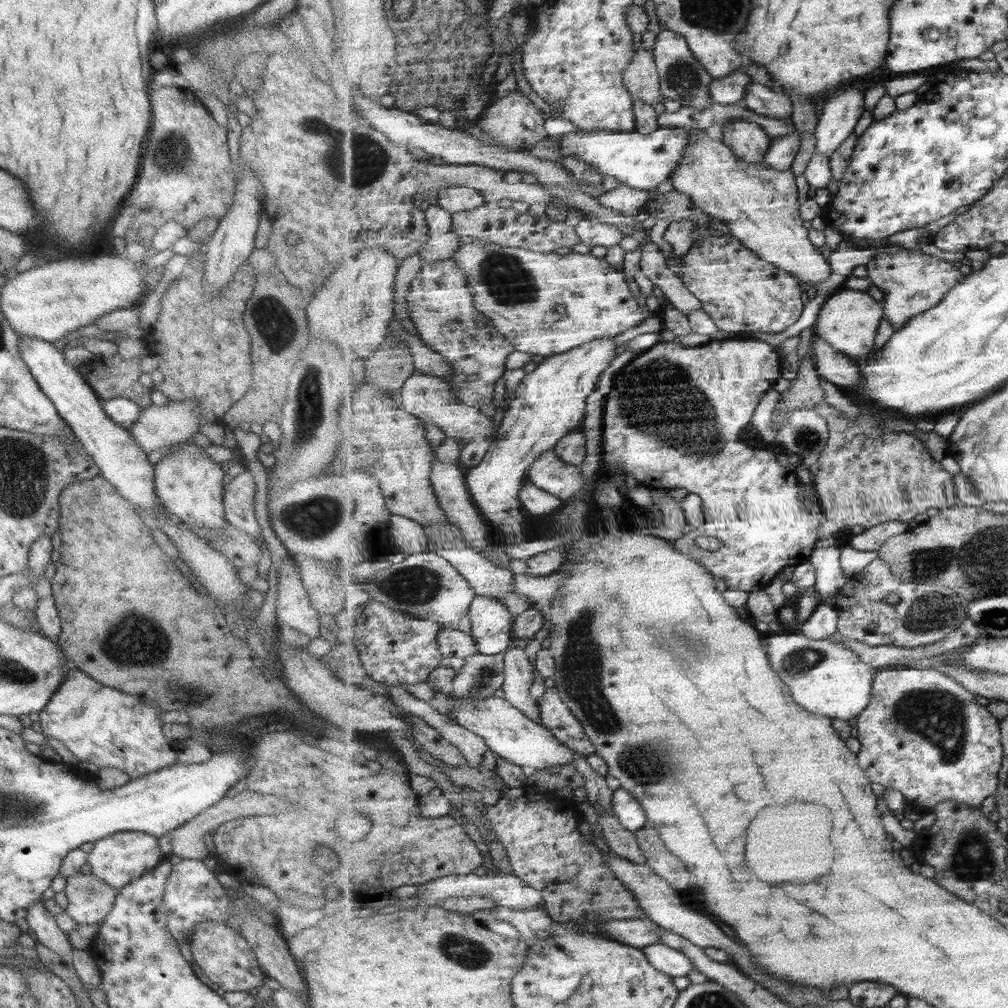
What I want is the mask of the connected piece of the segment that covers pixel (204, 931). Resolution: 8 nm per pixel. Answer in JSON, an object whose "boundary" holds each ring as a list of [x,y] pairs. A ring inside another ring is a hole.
{"boundary":[[[203,920],[195,926],[189,940],[192,962],[214,982],[227,992],[248,991],[262,985],[264,972],[256,962],[256,956],[238,930],[211,920]]]}

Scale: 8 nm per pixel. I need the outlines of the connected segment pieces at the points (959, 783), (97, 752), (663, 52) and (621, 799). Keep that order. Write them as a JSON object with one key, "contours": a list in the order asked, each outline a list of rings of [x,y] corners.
{"contours":[[[[912,666],[905,669],[887,669],[879,670],[875,674],[874,692],[872,695],[871,703],[867,706],[867,709],[856,718],[858,724],[857,738],[861,743],[861,750],[858,754],[859,761],[863,770],[870,776],[871,782],[877,782],[884,788],[893,788],[893,790],[899,790],[902,792],[909,802],[916,802],[928,811],[931,811],[935,806],[939,806],[941,802],[951,802],[951,800],[957,800],[961,804],[969,804],[971,808],[980,808],[981,804],[989,798],[994,796],[999,788],[999,772],[1003,768],[1003,760],[1005,760],[1006,750],[1004,750],[1001,741],[1002,726],[1000,720],[991,715],[989,709],[985,706],[981,706],[977,700],[975,700],[975,694],[966,690],[953,677],[943,673],[943,670],[937,669],[919,669]]],[[[73,667],[63,670],[59,689],[51,696],[46,706],[39,712],[39,725],[44,736],[59,740],[77,762],[91,763],[100,768],[115,768],[125,772],[128,778],[139,778],[143,774],[157,772],[161,768],[171,767],[176,763],[177,746],[171,744],[161,732],[161,710],[139,702],[136,696],[118,692],[92,680],[90,676]]],[[[661,28],[653,53],[660,74],[661,92],[666,100],[675,100],[682,108],[697,108],[697,110],[705,110],[707,106],[711,106],[713,102],[711,102],[709,86],[714,76],[711,76],[711,73],[707,72],[707,69],[695,58],[683,34]]],[[[625,789],[615,791],[613,808],[616,818],[629,833],[640,832],[648,824],[643,805]]]]}

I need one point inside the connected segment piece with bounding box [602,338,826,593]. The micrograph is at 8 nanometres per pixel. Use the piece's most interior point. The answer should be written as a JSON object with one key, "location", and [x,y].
{"location":[668,408]}

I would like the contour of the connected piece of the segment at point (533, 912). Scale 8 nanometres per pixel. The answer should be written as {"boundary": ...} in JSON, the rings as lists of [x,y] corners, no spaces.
{"boundary":[[[495,907],[491,911],[491,916],[497,920],[507,920],[519,929],[521,938],[529,945],[539,942],[534,932],[537,930],[548,930],[554,925],[554,919],[543,909],[515,910],[507,907]]]}

